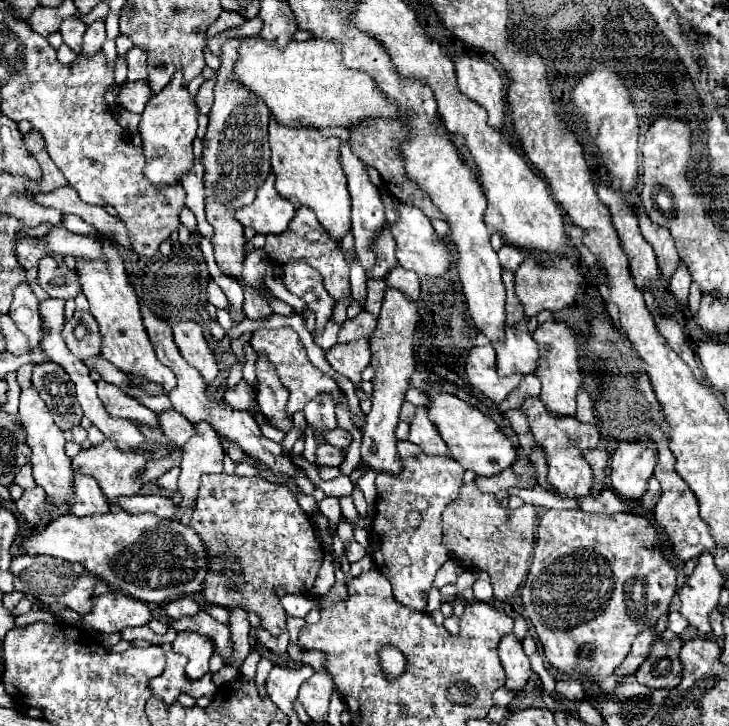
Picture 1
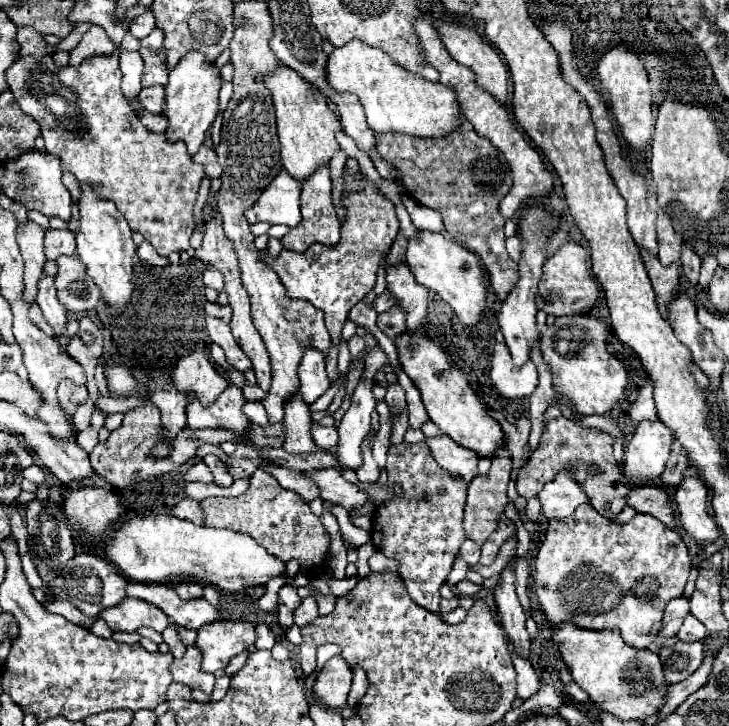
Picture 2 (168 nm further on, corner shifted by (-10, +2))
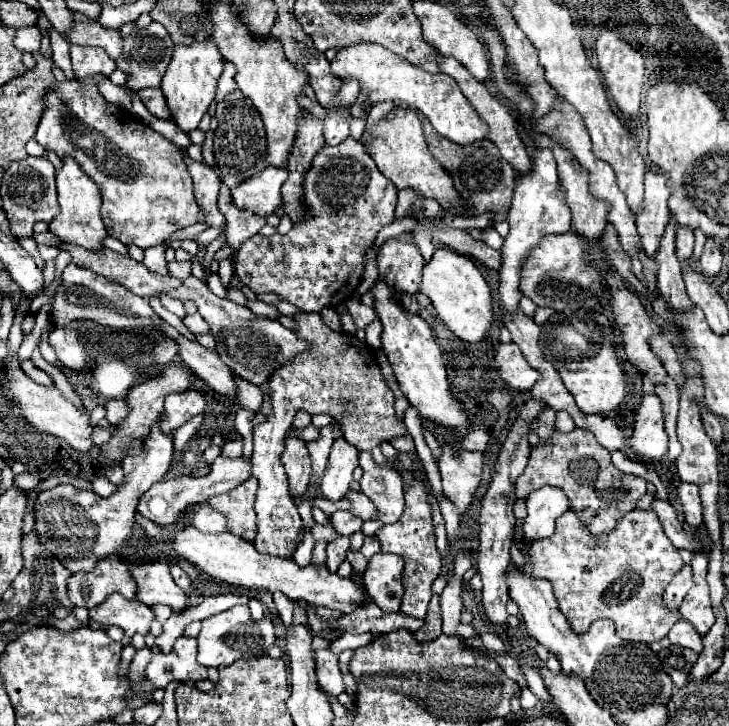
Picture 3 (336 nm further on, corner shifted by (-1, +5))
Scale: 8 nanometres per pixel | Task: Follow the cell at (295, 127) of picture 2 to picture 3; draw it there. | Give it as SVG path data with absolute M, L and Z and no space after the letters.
M215 1L211 7L213 17L213 39L221 51L221 55L237 67L235 81L245 97L253 101L257 107L267 133L267 161L275 167L285 167L289 153L293 149L293 139L297 137L297 125L303 117L305 109L297 103L303 97L303 89L309 83L309 77L295 69L281 53L281 45L277 41L255 41L245 25L239 21L239 11L229 5L229 1Z

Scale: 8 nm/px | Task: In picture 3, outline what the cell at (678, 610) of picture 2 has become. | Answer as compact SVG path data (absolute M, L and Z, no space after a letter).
M685 565L669 583L669 587L665 589L663 601L667 609L679 609L683 597L687 595L687 591L693 587L693 579L691 579L691 565Z

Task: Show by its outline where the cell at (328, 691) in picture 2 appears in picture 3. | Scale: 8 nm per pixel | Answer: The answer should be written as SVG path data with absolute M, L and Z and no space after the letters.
M329 649L315 651L315 671L317 671L317 683L321 691L329 697L339 697L345 691L343 675L337 665L337 655L333 655Z

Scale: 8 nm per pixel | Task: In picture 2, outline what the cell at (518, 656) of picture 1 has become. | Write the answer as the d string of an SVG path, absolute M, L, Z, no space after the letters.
M508 562L504 566L504 570L500 572L500 580L494 588L494 600L496 600L498 614L500 614L500 624L508 636L508 640L514 644L514 648L520 656L528 658L530 656L530 636L524 626L524 622L526 622L524 608L520 606L520 600L516 596L514 572L516 572L516 564Z

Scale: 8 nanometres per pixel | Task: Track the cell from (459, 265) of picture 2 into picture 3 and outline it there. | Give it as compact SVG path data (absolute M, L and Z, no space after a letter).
M439 247L433 257L423 265L421 293L431 299L441 321L463 341L479 341L487 335L493 319L493 301L487 281L467 255L459 255L451 249Z

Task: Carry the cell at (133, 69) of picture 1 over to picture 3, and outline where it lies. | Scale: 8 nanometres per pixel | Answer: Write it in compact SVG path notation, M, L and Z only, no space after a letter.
M153 21L145 29L135 29L123 39L123 55L131 65L127 87L133 91L159 87L171 61L171 53L173 41L161 23Z

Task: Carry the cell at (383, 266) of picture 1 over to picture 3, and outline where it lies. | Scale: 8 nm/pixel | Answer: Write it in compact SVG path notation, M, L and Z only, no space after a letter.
M347 137L341 145L323 147L305 175L305 205L311 213L309 221L293 225L287 235L275 233L273 237L253 235L247 239L237 255L237 275L243 285L255 293L275 293L301 311L321 311L323 307L337 307L345 303L359 287L365 269L365 253L373 245L381 227L395 221L397 187L377 169L371 155L359 141Z

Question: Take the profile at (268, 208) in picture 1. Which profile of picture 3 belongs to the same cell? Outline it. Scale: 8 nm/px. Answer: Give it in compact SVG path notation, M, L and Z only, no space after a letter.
M269 165L255 177L241 183L237 189L231 191L233 203L243 209L251 211L261 217L273 215L277 209L283 207L281 185L287 181L287 169L279 169Z

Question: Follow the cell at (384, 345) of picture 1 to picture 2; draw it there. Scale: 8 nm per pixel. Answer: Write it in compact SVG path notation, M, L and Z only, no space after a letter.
M406 262L388 266L386 270L386 286L396 298L396 304L408 312L406 330L416 332L418 326L426 320L426 304L428 304L428 290L416 284L414 274L410 272Z

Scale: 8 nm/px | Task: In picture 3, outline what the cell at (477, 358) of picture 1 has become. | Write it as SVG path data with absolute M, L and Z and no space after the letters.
M501 343L495 353L495 363L497 363L499 379L509 389L527 391L539 379L539 373L525 361L523 353L515 343L509 343L509 345Z

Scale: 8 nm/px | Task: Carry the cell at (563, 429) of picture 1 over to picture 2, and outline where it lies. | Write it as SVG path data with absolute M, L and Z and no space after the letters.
M562 470L552 482L548 482L536 498L540 500L542 516L546 522L562 520L586 502L582 486L578 486L578 482L568 476L568 470Z

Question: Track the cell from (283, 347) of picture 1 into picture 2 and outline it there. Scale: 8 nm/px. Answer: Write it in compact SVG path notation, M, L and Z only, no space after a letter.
M306 350L302 356L302 364L298 368L298 376L300 376L300 392L302 398L306 402L316 402L318 396L322 396L328 390L328 374L324 368L324 358L320 352L314 350Z

